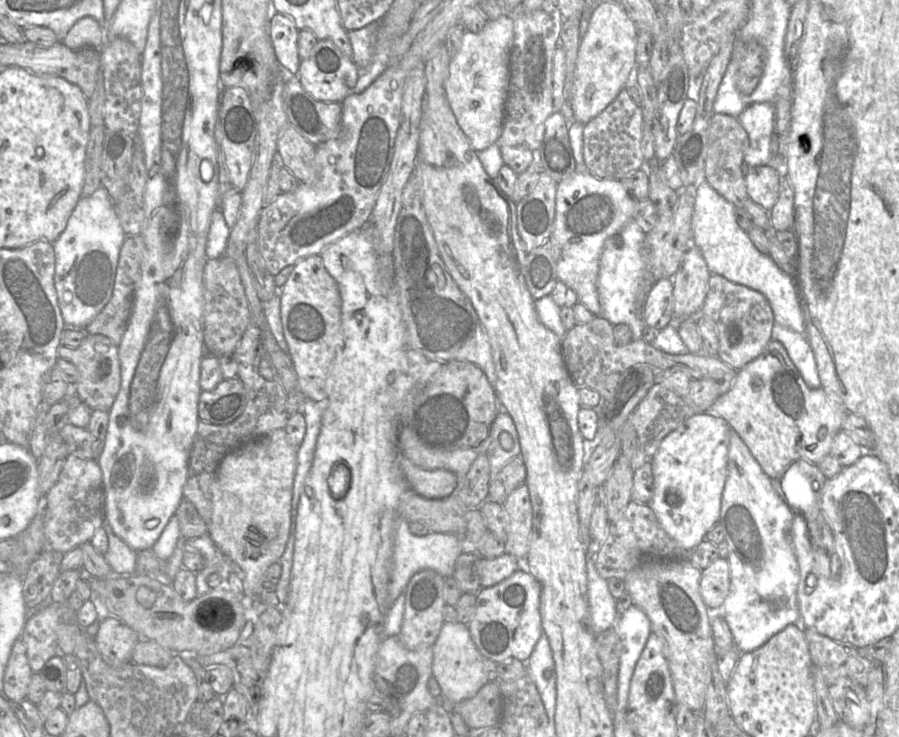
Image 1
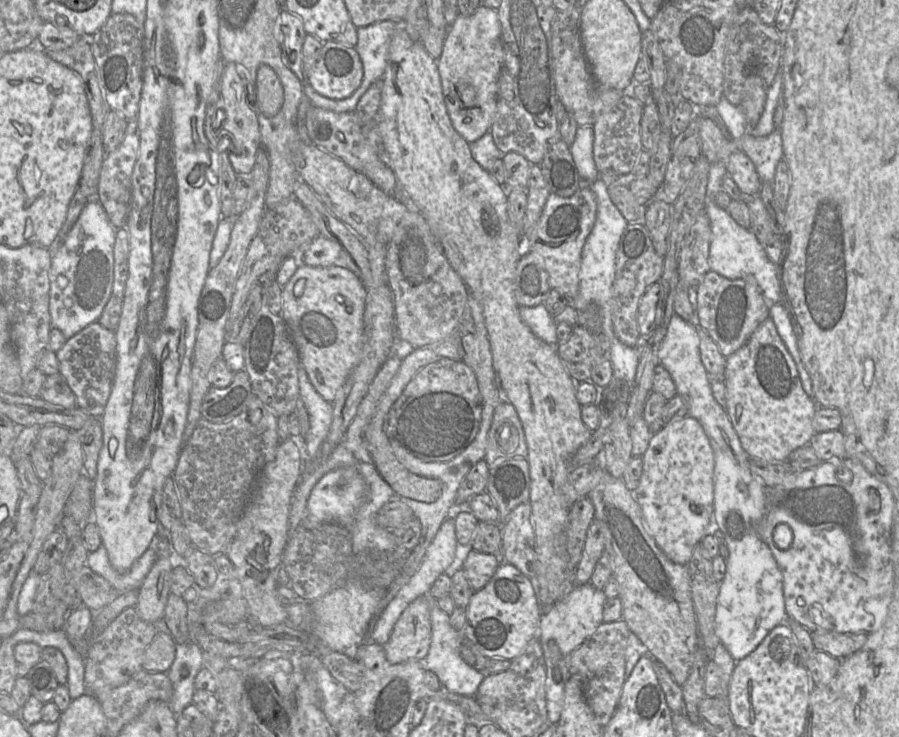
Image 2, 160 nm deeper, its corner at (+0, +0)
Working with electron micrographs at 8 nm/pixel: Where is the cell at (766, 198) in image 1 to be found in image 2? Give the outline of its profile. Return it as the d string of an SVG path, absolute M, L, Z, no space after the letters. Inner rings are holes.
M740 148L732 152L725 167L745 197L759 195L762 181L753 162Z

